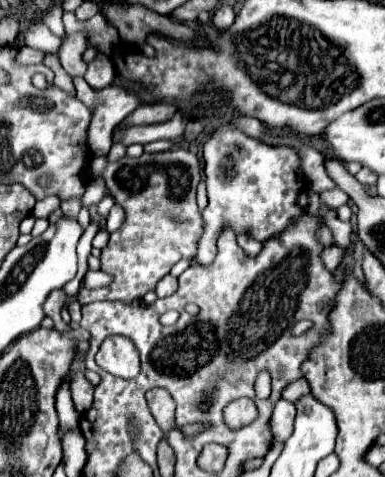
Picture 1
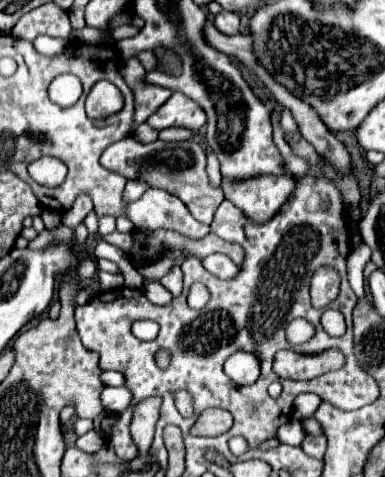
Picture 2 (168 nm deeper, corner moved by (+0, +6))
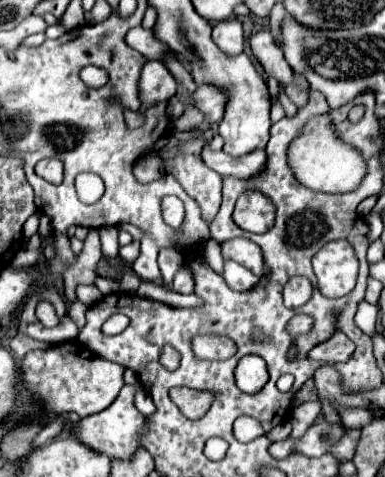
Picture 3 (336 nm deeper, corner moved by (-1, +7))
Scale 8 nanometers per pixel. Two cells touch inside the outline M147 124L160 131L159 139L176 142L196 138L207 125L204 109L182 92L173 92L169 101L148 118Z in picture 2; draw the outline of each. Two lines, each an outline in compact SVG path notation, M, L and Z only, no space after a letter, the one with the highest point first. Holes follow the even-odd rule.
M177 91L148 118L147 124L158 131L179 126L200 133L200 128L201 132L206 128L207 115L197 102Z
M183 127L164 128L160 131L159 139L162 141L176 142L196 138L197 132Z

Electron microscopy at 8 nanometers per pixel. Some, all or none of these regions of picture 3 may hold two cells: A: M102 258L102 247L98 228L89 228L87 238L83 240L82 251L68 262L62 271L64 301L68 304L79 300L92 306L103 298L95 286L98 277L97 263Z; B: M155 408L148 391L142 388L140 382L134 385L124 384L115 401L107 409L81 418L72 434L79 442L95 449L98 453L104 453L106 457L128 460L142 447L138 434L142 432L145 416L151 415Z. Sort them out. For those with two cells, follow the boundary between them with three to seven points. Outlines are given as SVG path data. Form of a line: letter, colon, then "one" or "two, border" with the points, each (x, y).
A: two, border (94, 285), (81, 284), (76, 289), (77, 299)
B: two, border (142, 389), (139, 389), (133, 395), (133, 404), (145, 415)

